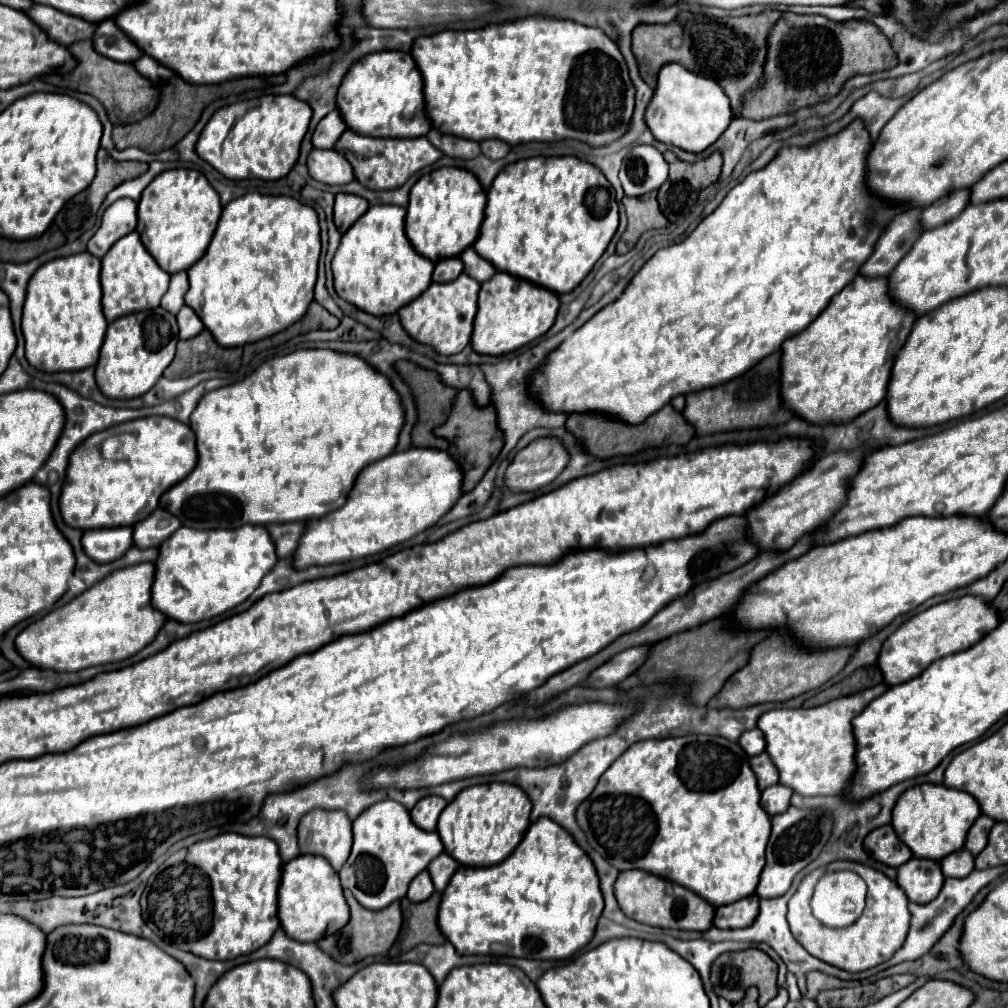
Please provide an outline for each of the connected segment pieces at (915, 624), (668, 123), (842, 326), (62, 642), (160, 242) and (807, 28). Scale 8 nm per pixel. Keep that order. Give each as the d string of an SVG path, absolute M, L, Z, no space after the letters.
M963 596L941 602L907 620L893 636L885 640L879 654L879 668L889 686L903 684L919 676L931 662L977 644L985 634L989 634L997 626L999 626L997 612L991 608L991 602L981 596Z
M681 64L663 66L657 80L657 90L647 108L645 122L659 142L699 154L709 148L723 134L723 130L727 130L727 124L733 120L733 112L725 92L717 82L695 76Z
M857 276L831 298L815 322L783 342L783 404L811 424L849 424L885 398L893 358L913 324L915 316L889 298L887 278Z
M151 562L115 570L69 604L31 622L15 638L15 650L31 666L55 672L79 672L99 664L121 662L137 654L165 624L163 614L151 606L153 574L155 566Z
M187 168L165 170L143 190L143 196L137 204L137 232L155 262L167 274L175 274L191 268L205 254L219 216L219 194L201 172Z
M787 12L779 24L775 24L769 36L769 50L767 50L767 64L765 64L765 82L759 90L751 92L743 104L743 118L751 120L765 120L779 114L793 114L799 108L807 108L819 102L827 102L829 98L837 96L843 84L857 76L857 74L873 74L881 70L889 70L897 64L897 54L891 48L891 42L877 30L875 24L865 20L851 20L851 22L833 22L825 16L799 16Z

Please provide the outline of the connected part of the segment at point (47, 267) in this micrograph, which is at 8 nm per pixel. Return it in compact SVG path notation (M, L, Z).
M89 252L55 258L45 262L35 276L31 276L31 284L27 286L27 304L23 306L23 322L21 330L25 336L25 356L31 366L43 372L77 372L97 364L99 350L105 338L107 320L101 310L101 260L91 256Z

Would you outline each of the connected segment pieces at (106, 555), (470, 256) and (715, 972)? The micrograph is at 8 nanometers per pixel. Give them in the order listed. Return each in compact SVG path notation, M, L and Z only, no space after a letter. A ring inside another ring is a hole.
M131 526L99 528L91 532L83 532L81 544L83 544L83 552L91 560L99 564L107 564L123 556L123 552L127 552L133 546L133 528Z
M467 248L459 258L463 260L463 268L465 268L463 272L467 272L467 276L471 276L479 282L489 280L495 274L495 268L487 260L483 260L473 248Z
M749 948L743 952L727 952L719 956L719 960L715 960L715 964L711 966L711 984L713 984L713 992L729 1000L731 1004L739 1002L749 986L757 986L759 1006L765 1006L771 998L777 996L777 964L757 948Z

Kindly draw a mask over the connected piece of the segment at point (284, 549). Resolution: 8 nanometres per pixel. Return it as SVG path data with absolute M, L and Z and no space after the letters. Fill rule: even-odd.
M295 522L295 524L267 524L267 532L271 534L271 540L275 544L275 552L279 558L289 558L297 544L299 536L305 530L305 522Z

